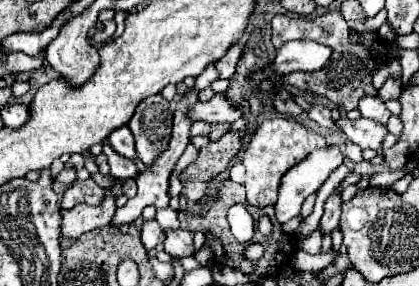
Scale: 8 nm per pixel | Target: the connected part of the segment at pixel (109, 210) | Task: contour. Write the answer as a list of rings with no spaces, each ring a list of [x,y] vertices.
[[[115,180],[115,186],[111,190],[105,190],[105,202],[101,206],[77,204],[71,210],[61,210],[61,236],[79,238],[89,230],[109,226],[115,214],[115,198],[121,194],[121,184],[123,182]]]

